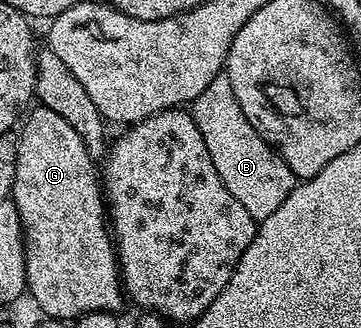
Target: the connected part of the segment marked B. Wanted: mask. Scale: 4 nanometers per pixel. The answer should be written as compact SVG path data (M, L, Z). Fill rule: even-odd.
M222 72L215 76L191 104L191 113L199 128L199 136L203 136L203 144L207 144L207 152L211 152L215 172L219 172L219 180L223 180L227 192L231 192L231 196L235 196L235 200L239 200L239 204L243 204L243 208L247 208L253 218L260 220L271 216L271 212L275 212L275 208L279 208L279 204L283 204L283 200L291 196L299 179L293 175L291 168L287 168L277 151L267 144L267 140L263 140L263 136L259 136L255 128L251 128L251 120L243 116L243 108L239 108L239 100L235 100L235 92L231 92L228 73Z

